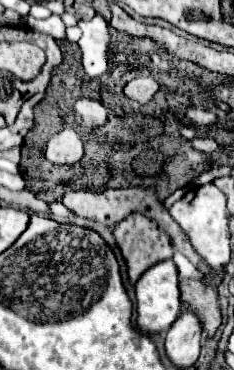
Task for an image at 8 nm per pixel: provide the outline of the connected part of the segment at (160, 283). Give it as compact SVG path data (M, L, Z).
M163 260L141 274L137 288L137 324L143 332L169 330L179 316L179 274L173 260Z

